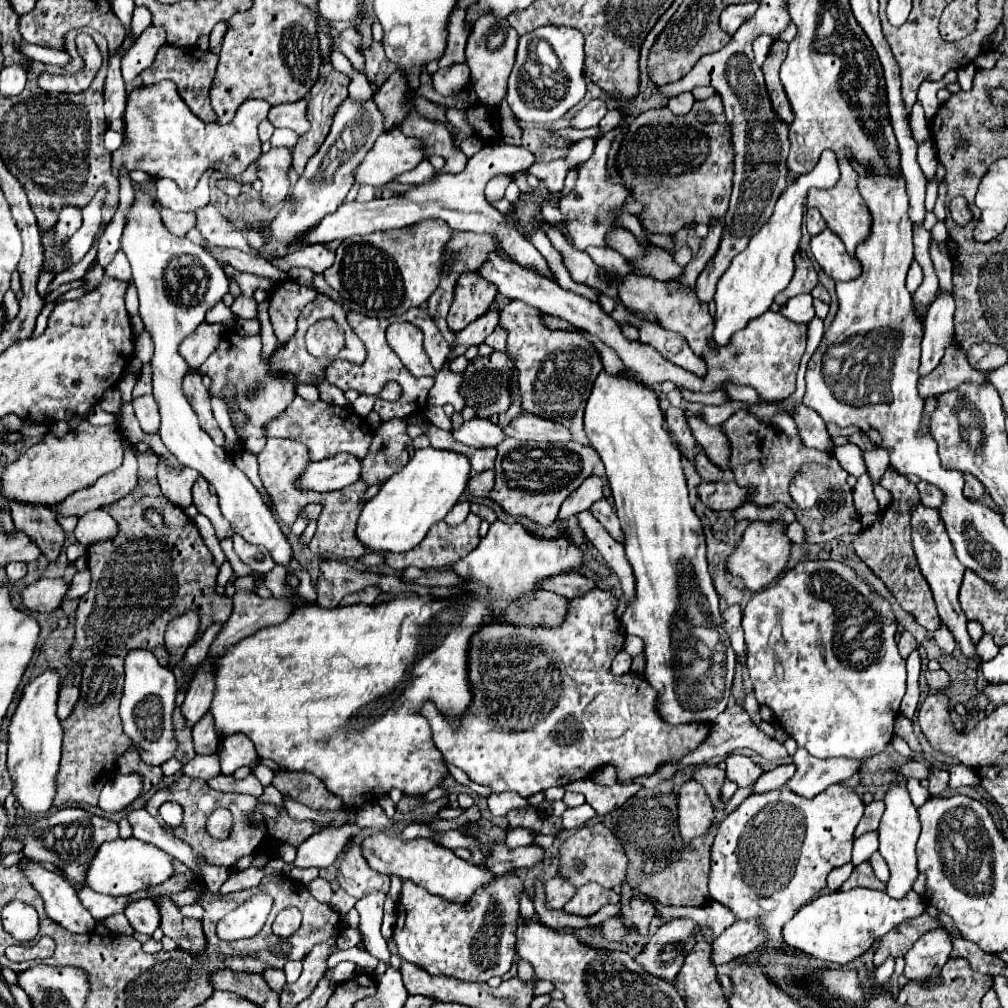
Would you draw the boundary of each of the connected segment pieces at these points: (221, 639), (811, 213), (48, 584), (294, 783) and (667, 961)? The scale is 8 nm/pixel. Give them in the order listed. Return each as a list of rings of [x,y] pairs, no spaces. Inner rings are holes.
[[[237,589],[233,595],[233,615],[227,623],[223,623],[221,633],[211,645],[211,655],[217,657],[223,653],[229,645],[241,641],[243,637],[259,631],[267,625],[277,625],[287,619],[287,615],[293,611],[291,605],[285,599],[263,599],[253,591]]]
[[[807,209],[807,215],[805,215],[805,221],[807,221],[807,231],[811,237],[815,237],[817,233],[821,233],[821,213],[817,209]]]
[[[39,579],[21,593],[21,607],[31,611],[55,611],[69,585],[63,579]]]
[[[275,773],[273,787],[311,809],[339,809],[343,805],[343,801],[339,801],[339,797],[335,797],[335,793],[331,793],[327,787],[323,787],[323,783],[311,773]]]
[[[675,919],[661,925],[659,931],[649,937],[635,961],[643,971],[653,973],[659,979],[673,981],[685,961],[685,955],[693,949],[693,931],[701,933],[701,927],[691,919]]]

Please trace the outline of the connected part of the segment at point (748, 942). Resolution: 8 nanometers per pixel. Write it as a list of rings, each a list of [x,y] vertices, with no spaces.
[[[735,921],[711,943],[711,963],[715,967],[731,963],[763,943],[763,933],[755,921]]]

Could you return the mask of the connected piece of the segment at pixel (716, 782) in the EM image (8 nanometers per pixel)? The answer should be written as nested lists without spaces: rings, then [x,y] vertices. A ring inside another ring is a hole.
[[[701,765],[701,767],[693,769],[693,779],[705,787],[705,791],[711,797],[715,809],[723,811],[725,803],[721,803],[721,799],[719,799],[719,789],[725,781],[725,771],[717,769],[717,767],[711,767],[711,765]]]

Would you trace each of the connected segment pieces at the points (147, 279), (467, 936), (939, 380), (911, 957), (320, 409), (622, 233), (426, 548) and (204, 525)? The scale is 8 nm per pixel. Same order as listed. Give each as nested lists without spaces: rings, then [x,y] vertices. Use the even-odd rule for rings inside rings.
[[[141,191],[135,195],[129,213],[125,215],[125,229],[121,237],[121,249],[127,255],[133,271],[133,285],[137,287],[139,293],[139,315],[145,323],[145,329],[151,333],[153,343],[155,343],[155,355],[151,359],[153,367],[153,395],[159,403],[159,413],[161,413],[161,441],[165,447],[185,465],[195,471],[199,471],[211,485],[217,489],[219,505],[223,511],[223,517],[231,523],[233,531],[247,539],[253,545],[263,545],[269,549],[273,561],[277,565],[283,565],[287,575],[293,575],[293,569],[289,567],[293,559],[293,549],[287,541],[287,535],[281,531],[279,521],[259,495],[257,487],[247,479],[247,475],[235,467],[235,463],[227,457],[227,451],[217,447],[211,437],[207,437],[205,431],[201,431],[199,421],[191,405],[187,403],[183,391],[181,391],[181,381],[185,373],[189,371],[185,359],[179,355],[177,347],[179,343],[191,335],[203,321],[205,313],[209,307],[213,307],[217,301],[223,299],[223,295],[229,291],[229,281],[225,277],[223,267],[198,245],[193,245],[186,238],[175,237],[165,231],[165,225],[161,221],[159,209],[155,207],[155,197]],[[179,255],[191,255],[199,259],[199,265],[207,273],[207,291],[205,295],[197,301],[175,301],[171,293],[167,291],[165,283],[165,269],[173,257]]]
[[[503,873],[491,885],[479,889],[465,907],[435,897],[413,881],[405,881],[393,931],[397,953],[431,975],[455,977],[457,981],[487,983],[491,977],[505,975],[515,961],[515,929],[523,889],[525,885],[517,873]]]
[[[954,338],[939,363],[939,369],[935,369],[935,373],[920,377],[919,395],[923,399],[937,397],[949,389],[957,389],[961,383],[983,385],[987,383],[987,377],[983,371],[977,371],[967,363],[965,353],[959,349]]]
[[[935,929],[925,933],[905,955],[907,981],[929,981],[939,977],[941,967],[949,961],[951,953],[951,933],[945,929]]]
[[[297,395],[293,399],[293,403],[285,409],[285,413],[279,419],[269,423],[267,437],[293,439],[293,441],[303,443],[309,449],[311,461],[321,461],[325,457],[337,455],[337,453],[351,453],[351,455],[363,459],[373,441],[373,429],[365,423],[365,419],[355,415],[351,409],[341,409],[341,407],[329,405],[325,401],[309,403]]]
[[[615,229],[607,233],[607,245],[615,251],[619,251],[625,259],[639,259],[643,255],[643,247],[635,241],[635,235],[627,229]]]
[[[473,513],[465,519],[465,523],[457,525],[457,527],[449,527],[447,523],[439,523],[439,525],[435,525],[437,541],[425,539],[411,551],[405,551],[405,553],[385,553],[385,557],[387,557],[385,565],[395,567],[395,569],[405,569],[405,567],[439,569],[439,567],[447,567],[447,565],[463,559],[465,555],[469,555],[479,545],[479,525],[481,525],[481,519],[477,515],[473,515]]]
[[[201,514],[196,515],[193,521],[195,526],[197,525],[197,529],[204,540],[205,545],[207,545],[213,555],[215,566],[220,568],[225,562],[226,556],[220,547],[220,543],[211,522],[207,517]]]

